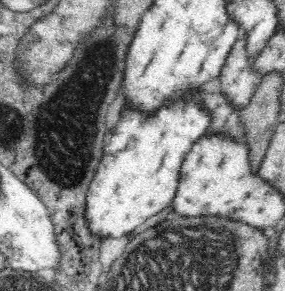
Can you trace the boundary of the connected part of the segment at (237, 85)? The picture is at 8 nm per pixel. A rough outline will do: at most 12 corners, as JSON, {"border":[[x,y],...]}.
{"border":[[236,40],[216,88],[236,108],[246,108],[264,76]]}

